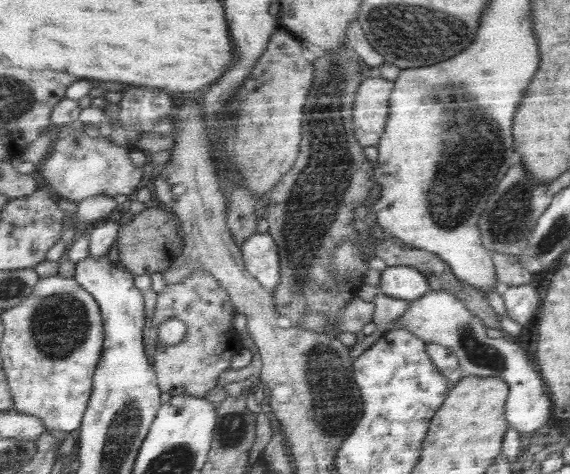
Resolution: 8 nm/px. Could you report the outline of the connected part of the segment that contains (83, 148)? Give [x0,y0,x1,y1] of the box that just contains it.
[37,134,144,202]

